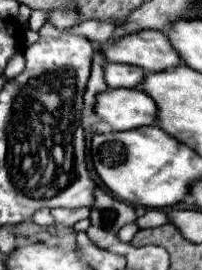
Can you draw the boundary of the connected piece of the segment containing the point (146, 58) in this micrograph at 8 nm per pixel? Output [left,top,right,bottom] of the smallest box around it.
[98,32,182,72]

